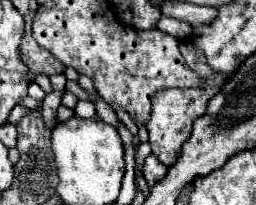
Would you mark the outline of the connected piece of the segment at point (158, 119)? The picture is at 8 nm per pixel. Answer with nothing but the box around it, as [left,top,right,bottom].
[146,38,232,166]

